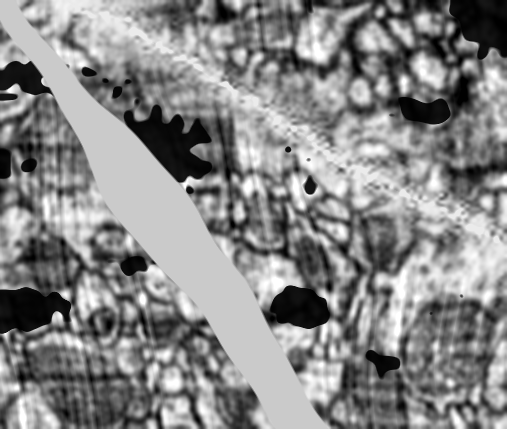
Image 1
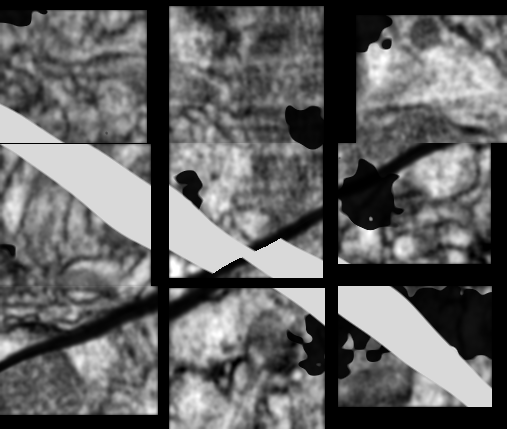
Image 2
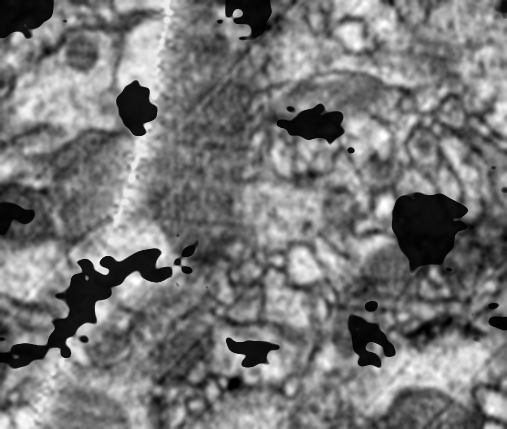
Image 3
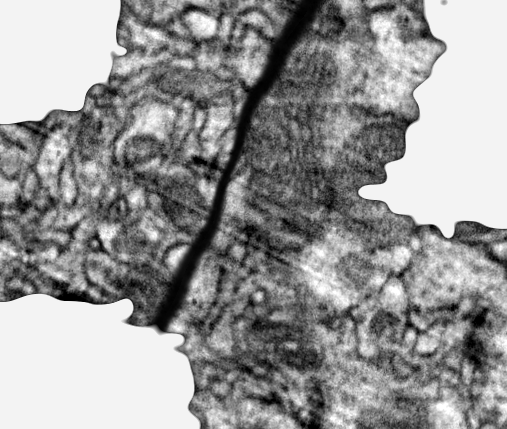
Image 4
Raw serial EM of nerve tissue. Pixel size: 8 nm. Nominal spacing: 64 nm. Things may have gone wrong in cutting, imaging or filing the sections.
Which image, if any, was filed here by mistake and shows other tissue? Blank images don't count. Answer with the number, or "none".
none

